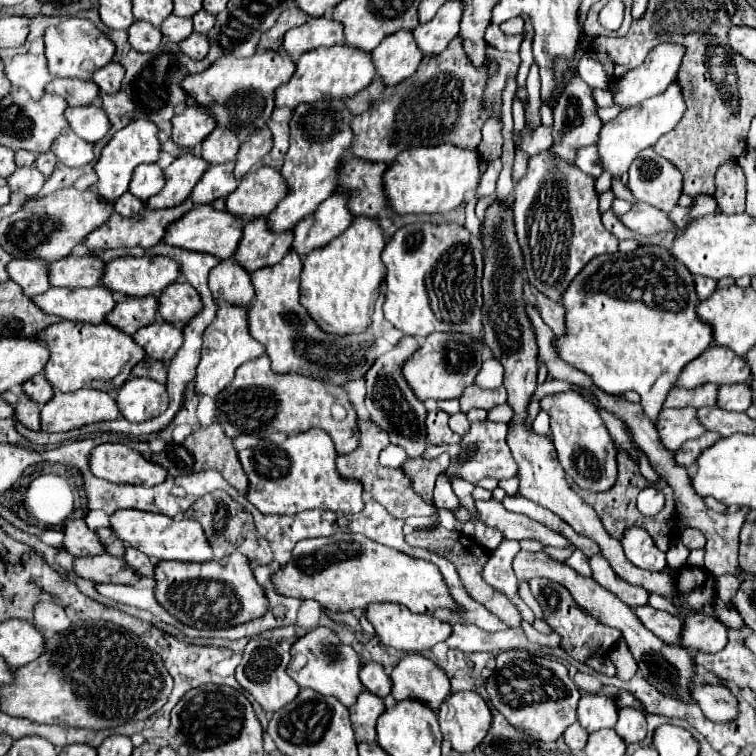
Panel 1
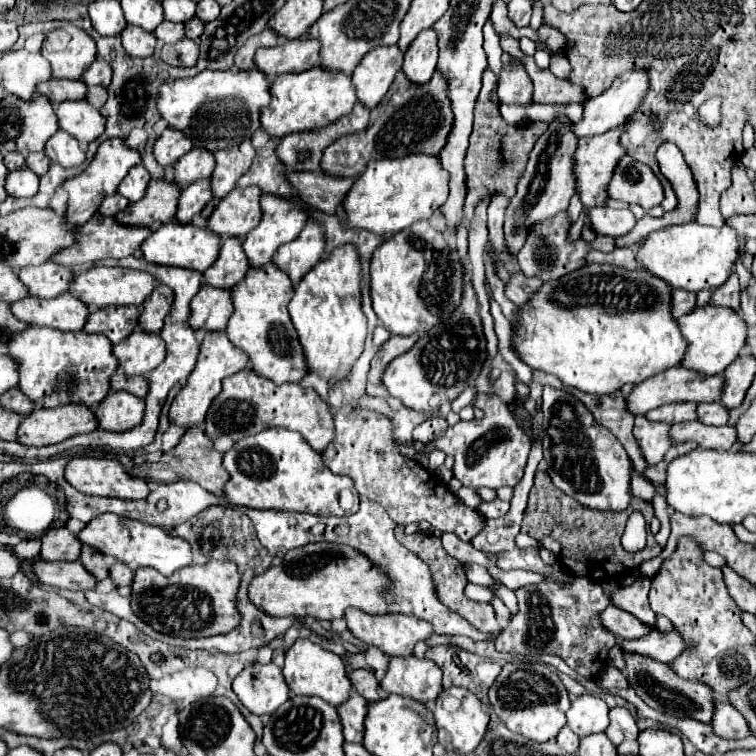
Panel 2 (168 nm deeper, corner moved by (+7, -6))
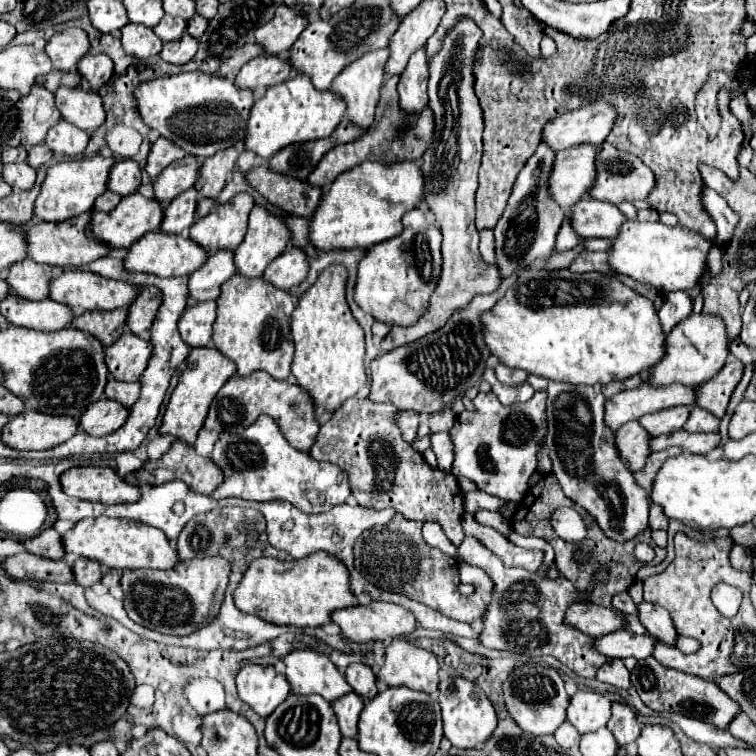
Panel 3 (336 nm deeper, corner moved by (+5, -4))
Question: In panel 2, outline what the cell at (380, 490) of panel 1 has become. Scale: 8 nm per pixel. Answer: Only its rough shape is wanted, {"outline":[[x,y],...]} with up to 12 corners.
{"outline":[[336,413],[320,453],[396,523],[470,541],[484,529],[446,483],[400,453],[394,425]]}

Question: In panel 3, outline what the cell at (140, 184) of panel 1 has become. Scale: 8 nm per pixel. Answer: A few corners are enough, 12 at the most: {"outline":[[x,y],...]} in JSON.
{"outline":[[124,159],[112,167],[108,189],[130,195],[142,181],[140,165]]}

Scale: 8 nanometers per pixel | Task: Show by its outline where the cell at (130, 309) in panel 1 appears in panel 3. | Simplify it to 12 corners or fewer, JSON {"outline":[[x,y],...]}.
{"outline":[[128,309],[76,315],[72,327],[106,347],[126,329]]}

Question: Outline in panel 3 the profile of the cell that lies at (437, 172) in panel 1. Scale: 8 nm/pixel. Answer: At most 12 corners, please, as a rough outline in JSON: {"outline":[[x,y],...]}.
{"outline":[[366,161],[324,191],[322,251],[400,235],[424,201],[418,161]]}

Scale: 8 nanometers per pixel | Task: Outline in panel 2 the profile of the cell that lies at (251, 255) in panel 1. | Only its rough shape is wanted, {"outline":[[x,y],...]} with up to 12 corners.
{"outline":[[226,239],[202,283],[230,289],[246,277],[250,263],[240,239]]}

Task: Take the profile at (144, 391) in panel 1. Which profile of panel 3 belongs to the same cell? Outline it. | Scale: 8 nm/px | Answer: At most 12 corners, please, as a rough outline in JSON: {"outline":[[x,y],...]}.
{"outline":[[104,397],[82,413],[92,437],[120,429],[128,407]]}

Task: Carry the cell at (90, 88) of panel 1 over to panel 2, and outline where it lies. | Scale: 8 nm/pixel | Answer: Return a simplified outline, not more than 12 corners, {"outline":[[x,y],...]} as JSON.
{"outline":[[56,79],[40,83],[54,105],[84,99],[88,87],[82,81]]}

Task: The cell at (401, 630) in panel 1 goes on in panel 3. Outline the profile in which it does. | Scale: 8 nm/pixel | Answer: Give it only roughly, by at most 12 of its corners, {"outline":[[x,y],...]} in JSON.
{"outline":[[384,601],[338,609],[332,621],[356,643],[404,637],[408,609]]}

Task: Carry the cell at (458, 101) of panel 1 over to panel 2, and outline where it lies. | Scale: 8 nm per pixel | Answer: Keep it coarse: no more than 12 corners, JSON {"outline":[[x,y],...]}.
{"outline":[[398,71],[366,131],[326,147],[324,173],[370,159],[438,155],[454,117],[440,71],[422,87]]}

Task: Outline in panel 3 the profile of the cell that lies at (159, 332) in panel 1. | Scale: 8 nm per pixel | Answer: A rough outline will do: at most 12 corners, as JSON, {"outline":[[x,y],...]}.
{"outline":[[132,331],[106,347],[118,381],[140,381],[152,343]]}

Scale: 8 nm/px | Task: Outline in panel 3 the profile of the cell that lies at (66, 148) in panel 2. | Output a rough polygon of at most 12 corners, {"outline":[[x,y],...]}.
{"outline":[[58,121],[46,137],[54,153],[80,155],[88,133]]}

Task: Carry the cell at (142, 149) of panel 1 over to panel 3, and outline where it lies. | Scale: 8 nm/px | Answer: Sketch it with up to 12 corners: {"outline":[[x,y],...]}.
{"outline":[[116,157],[48,169],[34,215],[66,221],[92,211]]}

